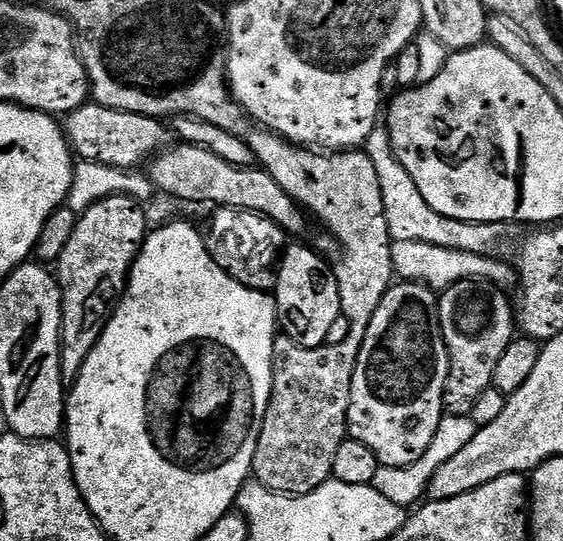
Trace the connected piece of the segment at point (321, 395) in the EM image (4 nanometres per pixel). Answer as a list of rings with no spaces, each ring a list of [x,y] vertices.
[[[277,338],[272,400],[268,402],[252,462],[255,482],[277,495],[305,495],[332,478],[334,453],[349,438],[348,406],[357,350],[350,341],[303,347],[293,339]]]

